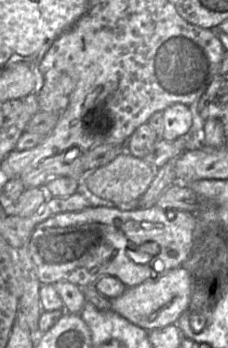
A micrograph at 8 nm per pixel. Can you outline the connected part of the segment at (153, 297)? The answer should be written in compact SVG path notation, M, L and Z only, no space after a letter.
M176 267L158 278L127 287L120 296L110 300L111 310L147 331L163 328L176 324L178 318L188 308L193 288L194 276L183 267Z

